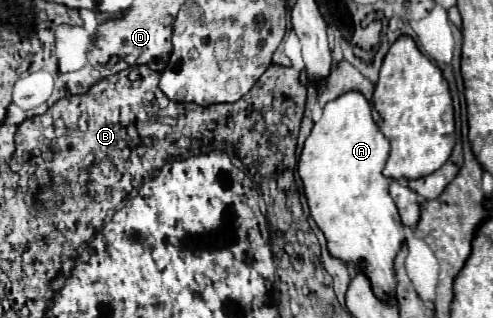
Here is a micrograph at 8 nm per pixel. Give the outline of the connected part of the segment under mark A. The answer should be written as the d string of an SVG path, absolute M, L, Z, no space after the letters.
M351 91L337 97L335 101L329 101L323 107L323 117L315 123L299 157L299 175L303 181L311 217L315 219L317 227L325 233L329 253L341 259L347 267L363 271L371 281L373 293L381 301L393 299L393 291L397 287L393 261L401 245L405 243L405 225L401 223L399 211L389 195L389 179L385 179L383 175L387 155L389 141L385 139L385 135L381 135L377 123L373 123L369 101L361 93Z

